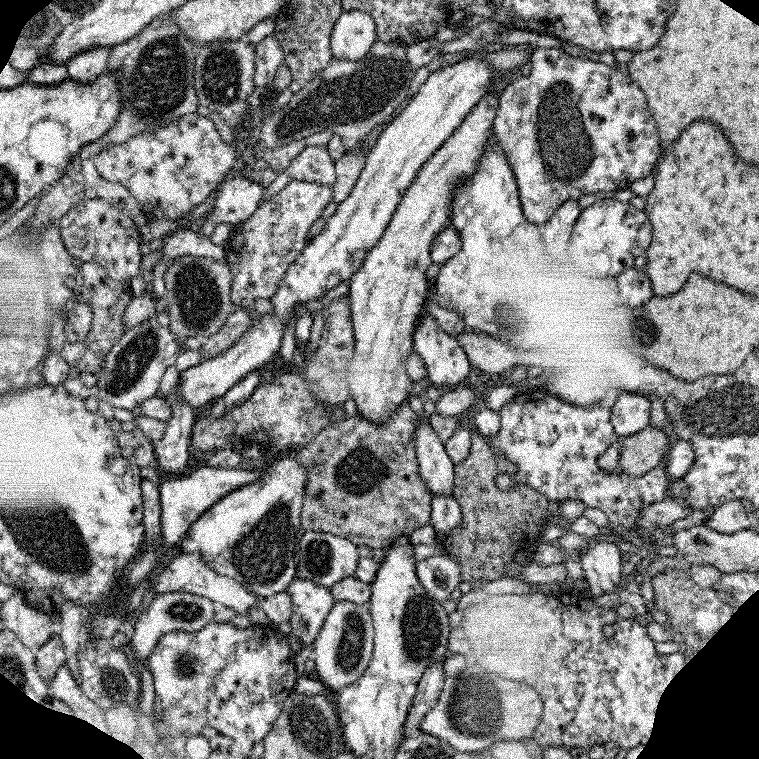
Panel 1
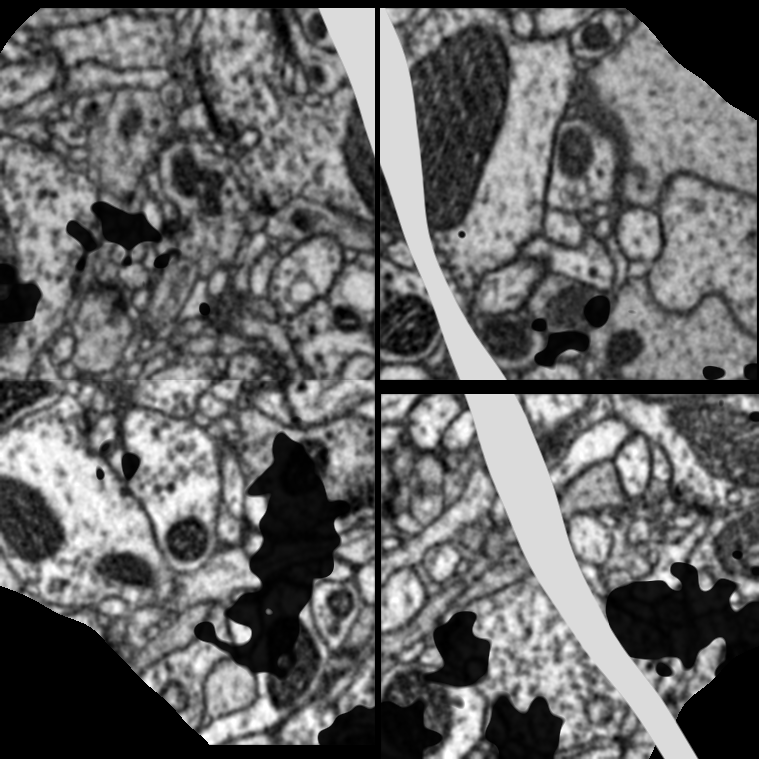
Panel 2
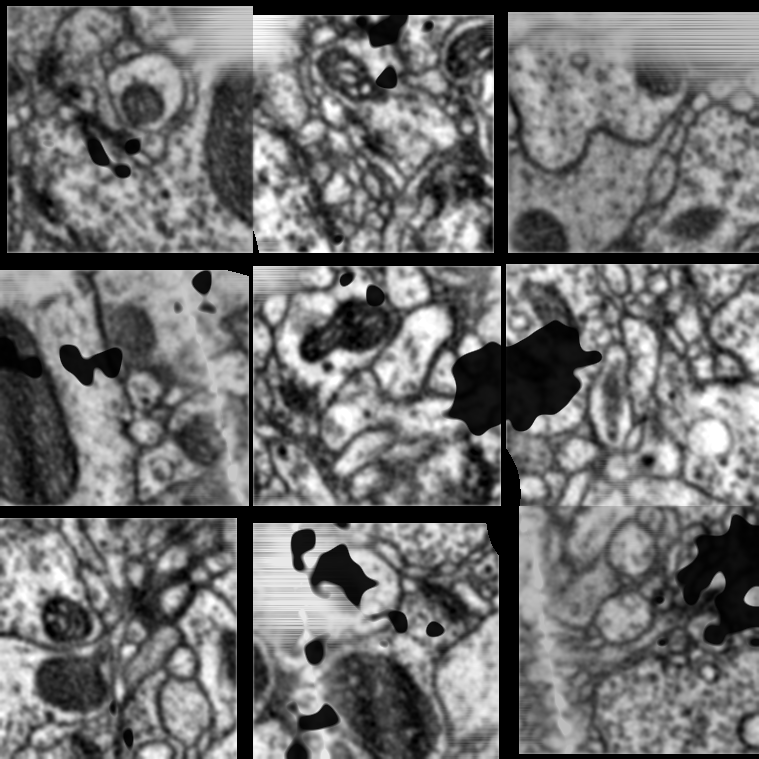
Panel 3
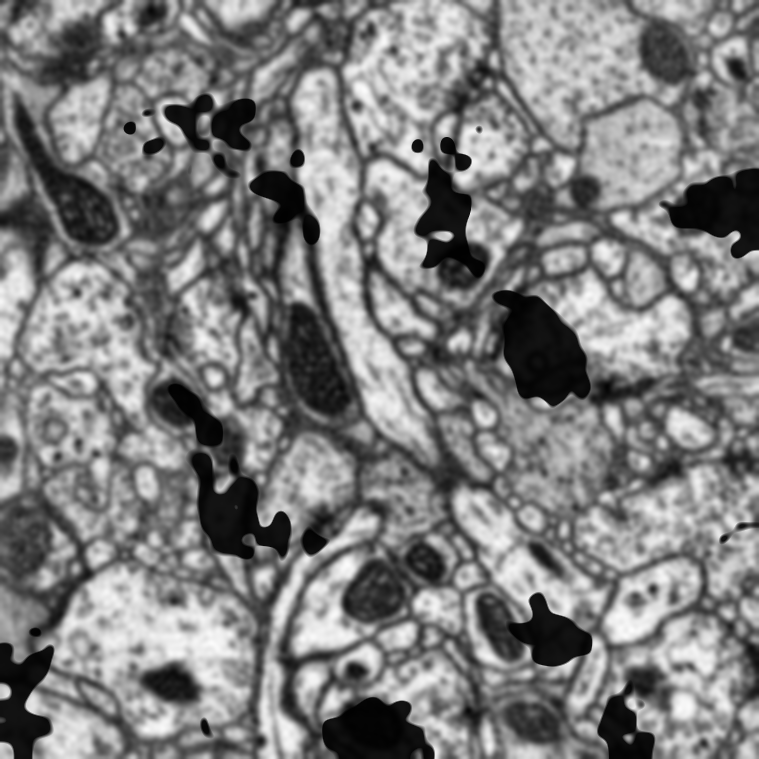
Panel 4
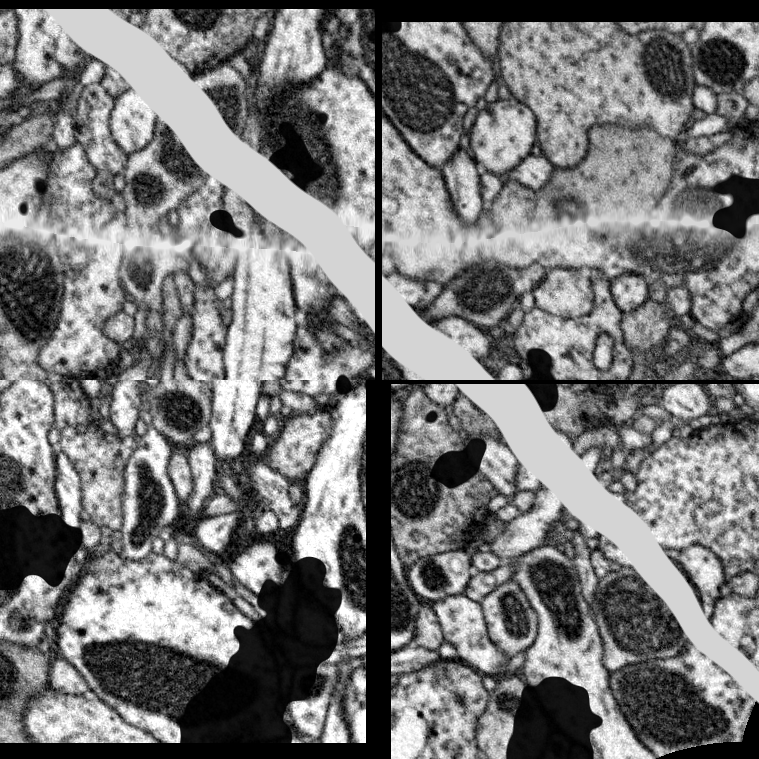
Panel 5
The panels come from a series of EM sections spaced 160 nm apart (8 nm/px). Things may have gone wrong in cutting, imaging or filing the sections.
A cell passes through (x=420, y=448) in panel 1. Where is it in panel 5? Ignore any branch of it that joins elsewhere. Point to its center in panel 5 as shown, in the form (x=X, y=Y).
(x=495, y=461)

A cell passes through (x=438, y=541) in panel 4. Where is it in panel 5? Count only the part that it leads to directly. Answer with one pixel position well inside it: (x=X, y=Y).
(x=443, y=575)

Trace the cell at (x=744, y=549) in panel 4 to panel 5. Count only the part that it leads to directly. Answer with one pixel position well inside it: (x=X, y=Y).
(x=741, y=488)

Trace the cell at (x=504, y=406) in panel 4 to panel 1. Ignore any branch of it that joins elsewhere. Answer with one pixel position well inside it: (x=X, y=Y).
(x=496, y=528)

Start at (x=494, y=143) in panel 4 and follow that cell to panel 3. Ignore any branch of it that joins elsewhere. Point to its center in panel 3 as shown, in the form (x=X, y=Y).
(x=232, y=370)

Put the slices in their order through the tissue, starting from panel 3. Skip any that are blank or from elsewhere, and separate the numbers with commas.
3, 2, 5, 1, 4

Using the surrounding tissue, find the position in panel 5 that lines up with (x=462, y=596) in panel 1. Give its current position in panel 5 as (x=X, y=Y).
(x=573, y=533)

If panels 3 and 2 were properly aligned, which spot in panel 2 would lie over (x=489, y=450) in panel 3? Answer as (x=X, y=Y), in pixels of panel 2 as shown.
(x=417, y=510)

